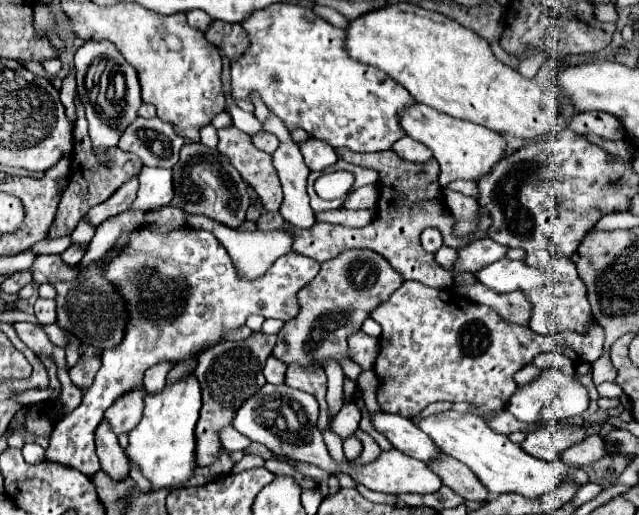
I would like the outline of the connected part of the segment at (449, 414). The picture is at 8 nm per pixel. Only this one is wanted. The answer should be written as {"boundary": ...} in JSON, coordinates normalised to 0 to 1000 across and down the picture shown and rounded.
{"boundary":[[[695,798],[689,806],[676,806],[670,814],[660,814],[651,821],[664,841],[673,845],[673,852],[704,887],[723,895],[739,918],[748,922],[748,930],[761,942],[761,950],[770,961],[786,961],[786,957],[811,957],[817,965],[845,965],[851,957],[867,953],[873,942],[883,934],[898,934],[901,942],[917,942],[920,918],[914,911],[892,907],[879,895],[861,899],[851,891],[829,887],[820,880],[814,864],[804,864],[795,845],[776,841],[764,829],[764,821],[754,810],[745,806],[726,806],[714,798]]]}

